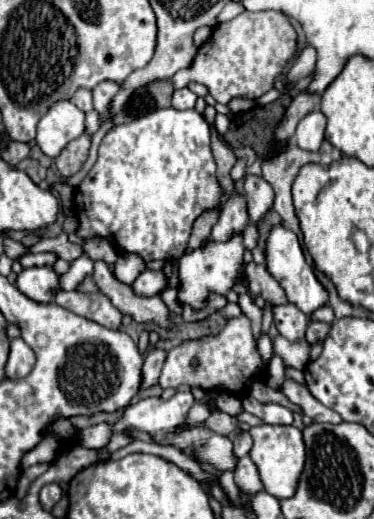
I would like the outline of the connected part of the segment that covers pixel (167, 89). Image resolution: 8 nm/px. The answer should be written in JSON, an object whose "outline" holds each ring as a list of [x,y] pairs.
{"outline":[[[154,80],[152,84],[148,84],[148,92],[154,96],[156,108],[168,108],[170,100],[172,100],[174,86],[170,80]]]}

